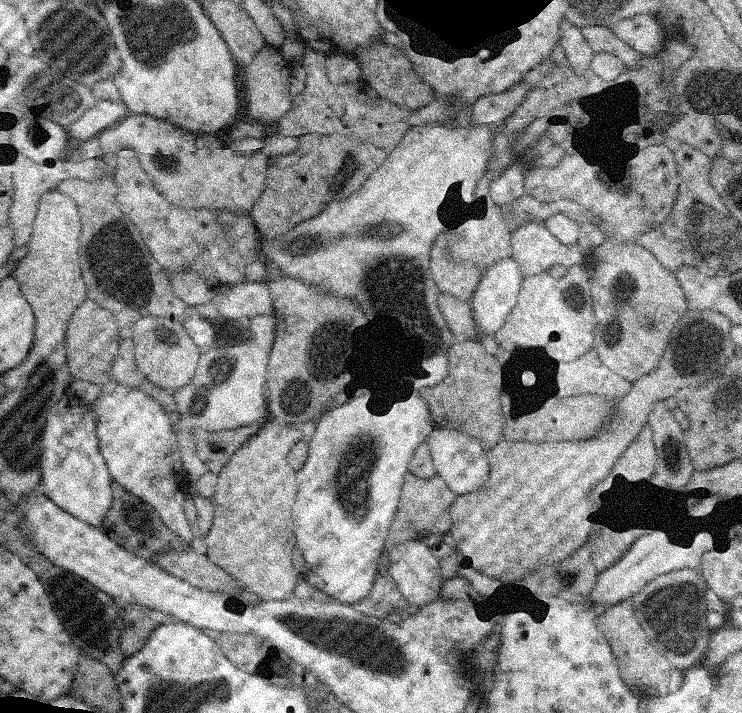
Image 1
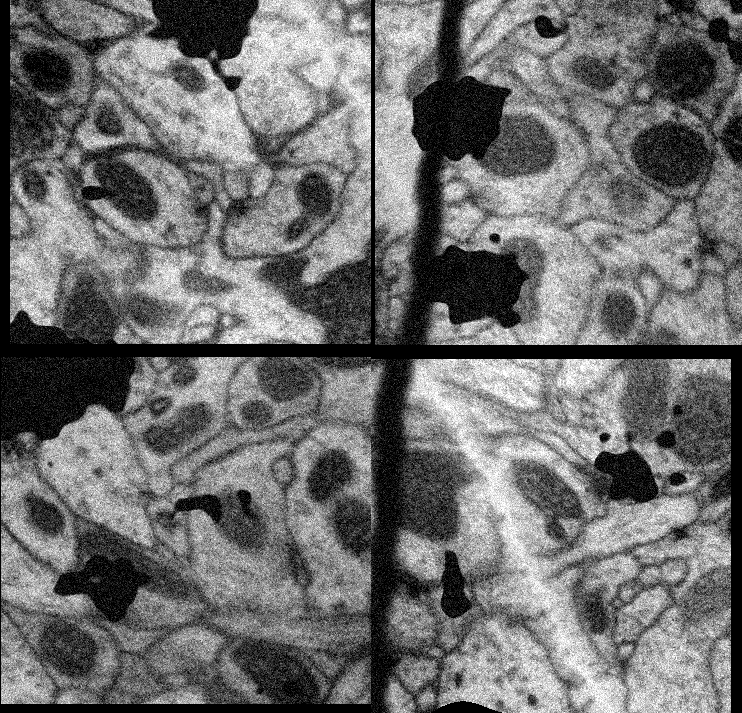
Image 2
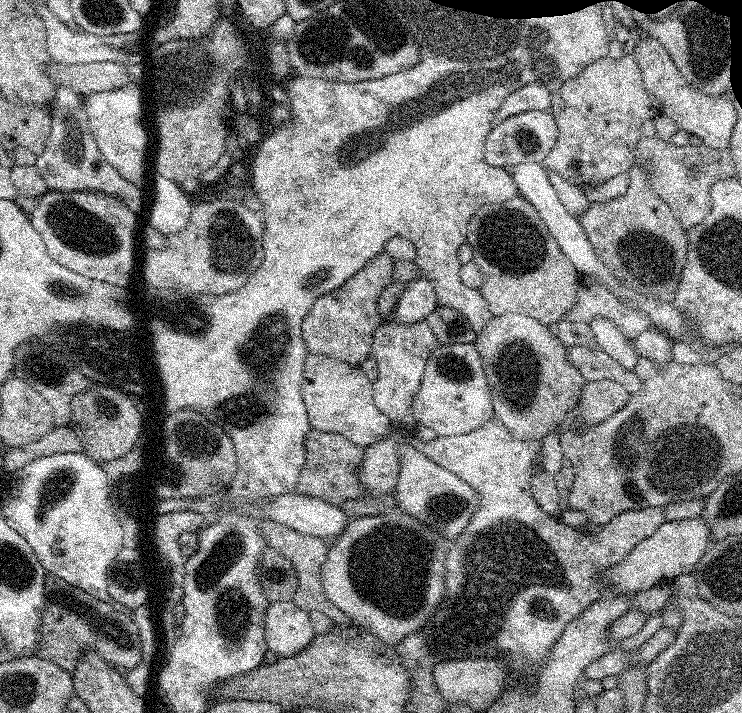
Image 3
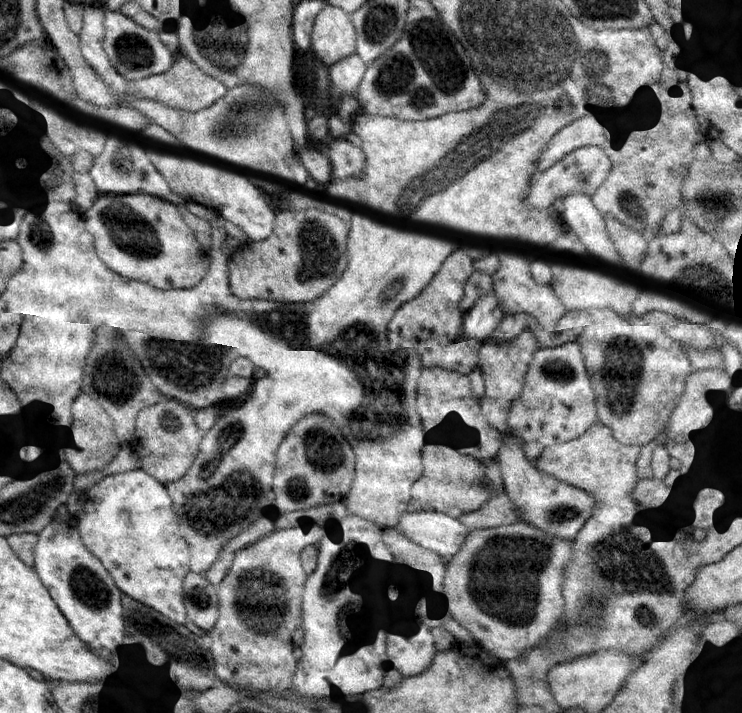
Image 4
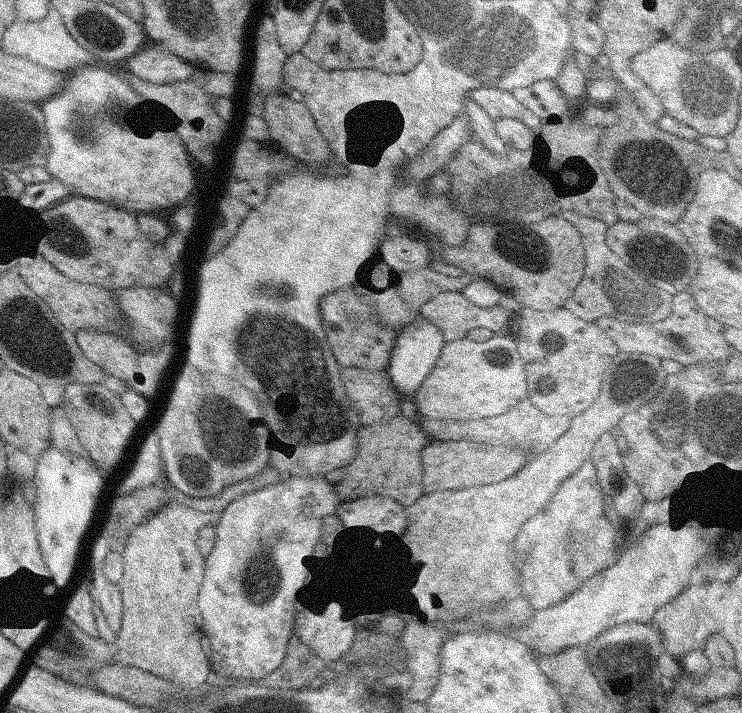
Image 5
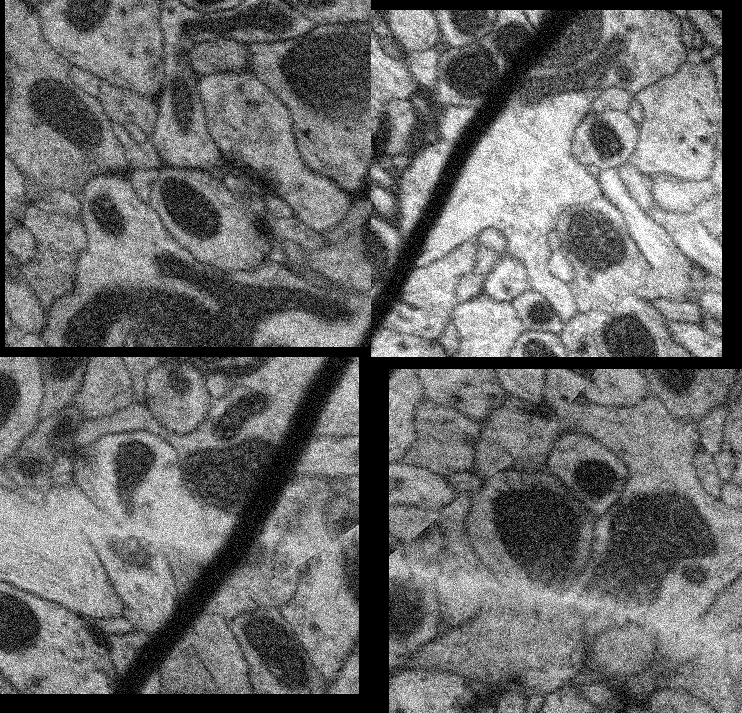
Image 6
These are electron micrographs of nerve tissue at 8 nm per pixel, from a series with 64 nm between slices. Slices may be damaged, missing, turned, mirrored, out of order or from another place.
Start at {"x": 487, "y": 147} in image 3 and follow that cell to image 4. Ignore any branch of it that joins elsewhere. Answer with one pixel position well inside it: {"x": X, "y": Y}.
{"x": 585, "y": 170}

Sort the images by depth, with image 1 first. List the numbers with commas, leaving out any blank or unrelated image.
1, 5, 2, 4, 3, 6

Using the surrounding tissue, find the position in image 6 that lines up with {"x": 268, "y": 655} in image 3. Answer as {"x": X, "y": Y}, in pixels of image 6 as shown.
{"x": 441, "y": 624}

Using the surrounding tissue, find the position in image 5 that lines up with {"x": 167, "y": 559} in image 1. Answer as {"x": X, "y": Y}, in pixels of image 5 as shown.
{"x": 83, "y": 671}

